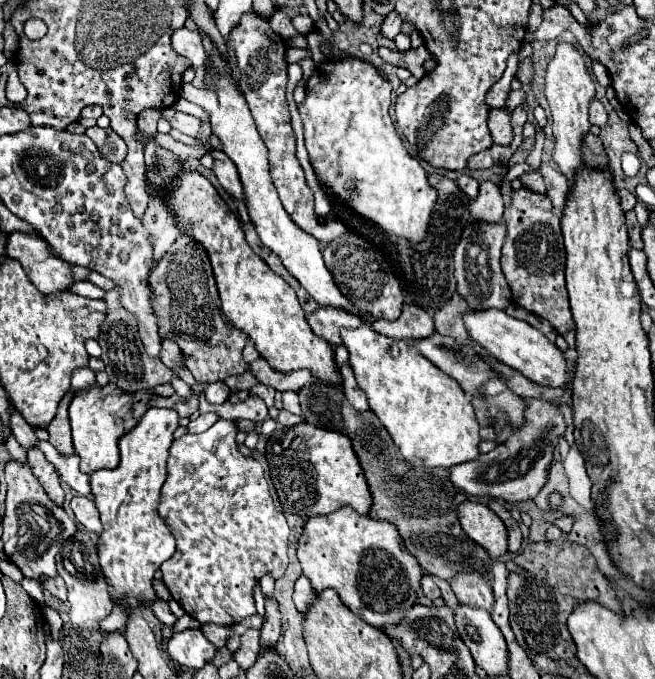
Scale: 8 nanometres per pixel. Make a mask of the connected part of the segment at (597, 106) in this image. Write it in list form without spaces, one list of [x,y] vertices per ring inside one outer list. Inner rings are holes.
[[[594,98],[592,104],[588,106],[588,112],[590,112],[590,122],[592,122],[592,124],[596,124],[596,126],[604,126],[604,124],[606,124],[608,114],[606,114],[606,110],[604,110],[604,106],[602,106],[600,100]]]

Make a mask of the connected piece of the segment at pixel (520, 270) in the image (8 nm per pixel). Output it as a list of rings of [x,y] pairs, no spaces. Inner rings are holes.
[[[528,188],[512,190],[512,204],[504,212],[504,222],[508,234],[502,246],[502,272],[512,290],[512,300],[528,312],[548,320],[558,334],[572,330],[574,320],[564,282],[566,250],[562,244],[560,218],[554,214],[550,198],[534,194]]]

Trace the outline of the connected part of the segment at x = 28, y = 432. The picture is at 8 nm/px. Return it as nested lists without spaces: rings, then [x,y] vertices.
[[[12,410],[10,414],[12,414],[12,416],[10,416],[12,434],[14,434],[14,438],[20,442],[20,446],[26,448],[26,450],[36,448],[40,440],[36,438],[36,434],[34,434],[34,430],[28,426],[28,422],[26,422],[26,420],[16,412],[16,410]]]

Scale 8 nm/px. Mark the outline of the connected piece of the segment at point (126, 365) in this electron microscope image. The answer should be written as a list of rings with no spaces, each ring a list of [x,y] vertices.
[[[114,288],[114,290],[106,292],[102,300],[106,302],[108,312],[106,312],[104,324],[100,326],[98,344],[102,348],[102,360],[106,364],[106,372],[110,376],[110,382],[116,388],[120,388],[122,392],[136,392],[136,390],[142,390],[142,388],[154,388],[158,384],[170,382],[172,380],[172,370],[168,366],[164,366],[158,358],[148,356],[148,352],[144,352],[144,344],[138,336],[136,318],[120,306],[120,288]]]

